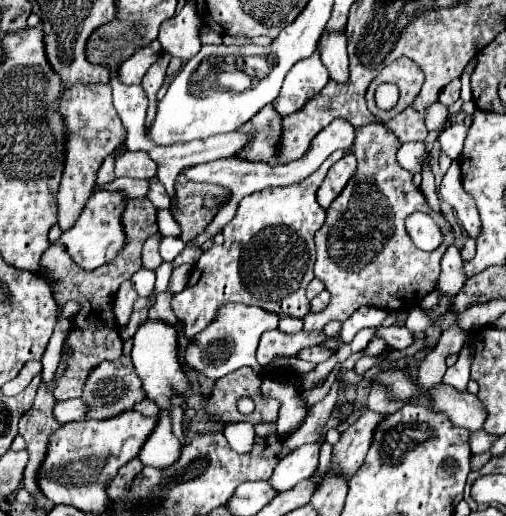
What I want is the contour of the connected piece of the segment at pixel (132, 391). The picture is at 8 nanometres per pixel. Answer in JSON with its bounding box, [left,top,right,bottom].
[84,356,146,420]

